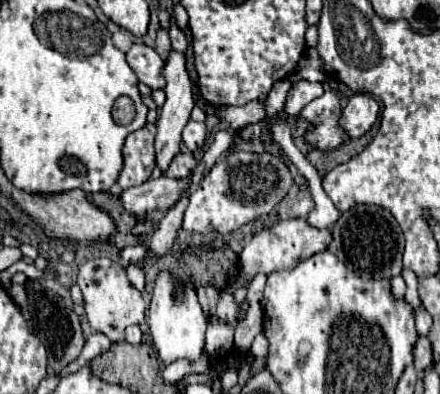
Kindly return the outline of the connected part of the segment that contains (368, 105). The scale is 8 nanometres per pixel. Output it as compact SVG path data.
M355 93L349 97L349 103L341 113L341 125L349 133L349 137L355 139L371 129L377 115L379 115L377 101L367 93Z

